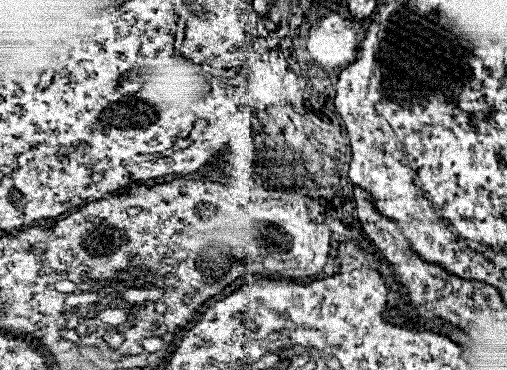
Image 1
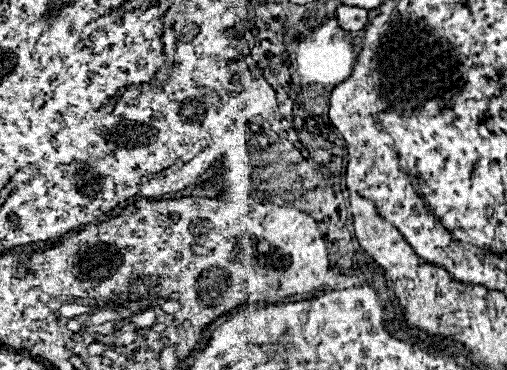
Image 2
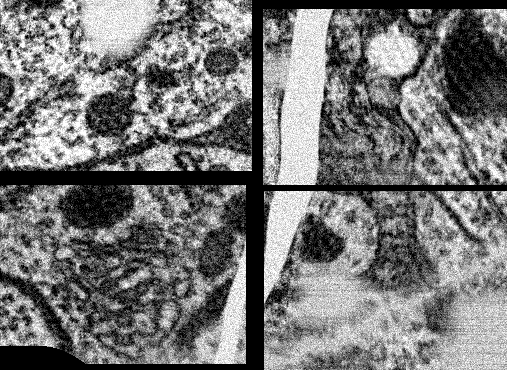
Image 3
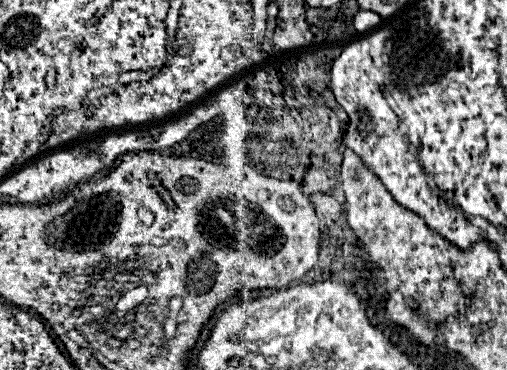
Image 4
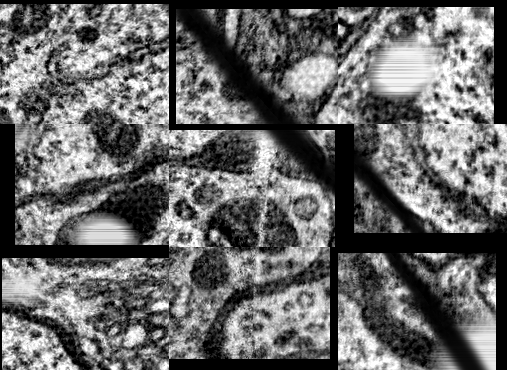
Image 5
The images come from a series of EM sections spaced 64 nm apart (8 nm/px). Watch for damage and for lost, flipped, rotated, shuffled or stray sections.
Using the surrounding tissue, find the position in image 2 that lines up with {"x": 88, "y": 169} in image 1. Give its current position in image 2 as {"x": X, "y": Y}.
{"x": 85, "y": 191}

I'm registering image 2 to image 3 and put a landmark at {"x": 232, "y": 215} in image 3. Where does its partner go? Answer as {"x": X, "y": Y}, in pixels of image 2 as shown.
{"x": 222, "y": 255}

